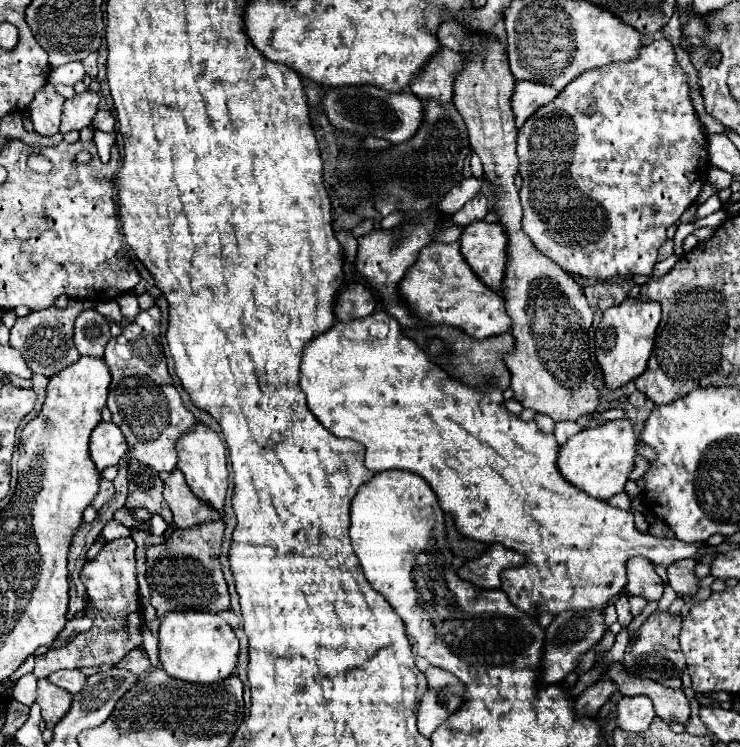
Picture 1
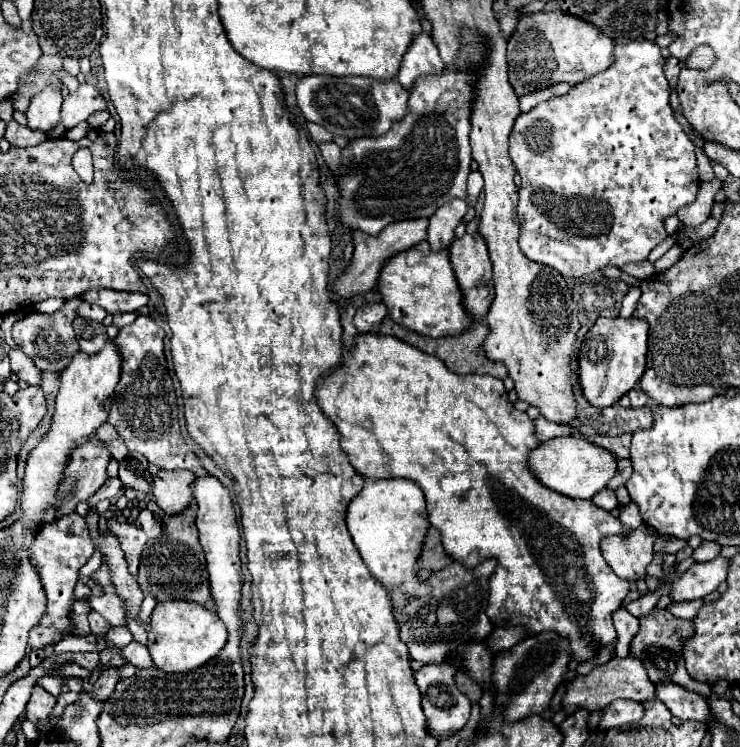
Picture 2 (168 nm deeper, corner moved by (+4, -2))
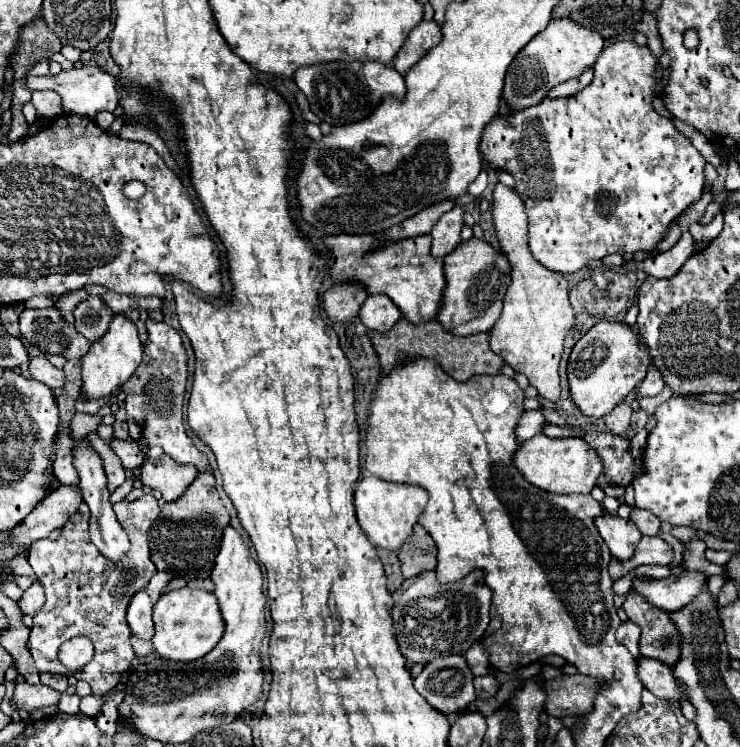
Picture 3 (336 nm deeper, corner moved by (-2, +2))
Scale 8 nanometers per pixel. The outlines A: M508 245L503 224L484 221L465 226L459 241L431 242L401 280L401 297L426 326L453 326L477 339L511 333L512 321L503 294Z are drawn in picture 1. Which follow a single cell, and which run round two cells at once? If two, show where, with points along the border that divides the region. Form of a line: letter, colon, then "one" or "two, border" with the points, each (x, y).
A: two, border (459, 241), (459, 251), (469, 267), (490, 287), (502, 289)

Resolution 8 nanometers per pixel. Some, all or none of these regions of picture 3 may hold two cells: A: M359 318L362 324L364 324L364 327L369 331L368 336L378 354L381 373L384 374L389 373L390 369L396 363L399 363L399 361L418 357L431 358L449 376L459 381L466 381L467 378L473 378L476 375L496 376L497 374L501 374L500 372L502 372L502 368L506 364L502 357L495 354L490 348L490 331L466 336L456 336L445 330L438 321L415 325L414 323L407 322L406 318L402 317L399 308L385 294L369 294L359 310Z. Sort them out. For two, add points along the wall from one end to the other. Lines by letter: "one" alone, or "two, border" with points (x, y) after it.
A: two, border (401, 317), (385, 332), (369, 331)

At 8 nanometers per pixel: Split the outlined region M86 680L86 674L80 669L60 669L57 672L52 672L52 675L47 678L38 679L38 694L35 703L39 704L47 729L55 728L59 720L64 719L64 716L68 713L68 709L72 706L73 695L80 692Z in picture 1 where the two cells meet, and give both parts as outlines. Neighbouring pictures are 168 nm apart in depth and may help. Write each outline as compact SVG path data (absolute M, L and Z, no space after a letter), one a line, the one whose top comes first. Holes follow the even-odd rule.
M60 669L57 672L52 672L52 675L48 676L47 680L54 686L64 688L64 691L75 695L84 687L87 676L80 669Z
M47 678L38 679L37 685L38 694L35 703L39 704L46 728L53 729L71 708L73 694L64 691L64 688L54 686Z

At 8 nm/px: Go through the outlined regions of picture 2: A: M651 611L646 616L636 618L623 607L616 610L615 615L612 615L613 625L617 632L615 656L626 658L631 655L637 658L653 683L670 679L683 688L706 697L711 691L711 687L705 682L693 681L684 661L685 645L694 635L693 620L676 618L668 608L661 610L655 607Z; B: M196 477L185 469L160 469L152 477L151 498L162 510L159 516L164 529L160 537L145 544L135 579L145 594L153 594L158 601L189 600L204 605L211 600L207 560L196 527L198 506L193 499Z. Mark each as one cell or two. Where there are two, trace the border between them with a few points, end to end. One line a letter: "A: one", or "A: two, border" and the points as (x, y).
A: two, border (639, 618), (637, 632), (629, 643), (628, 651), (630, 654)
B: two, border (192, 498), (187, 506), (176, 513), (162, 511)

